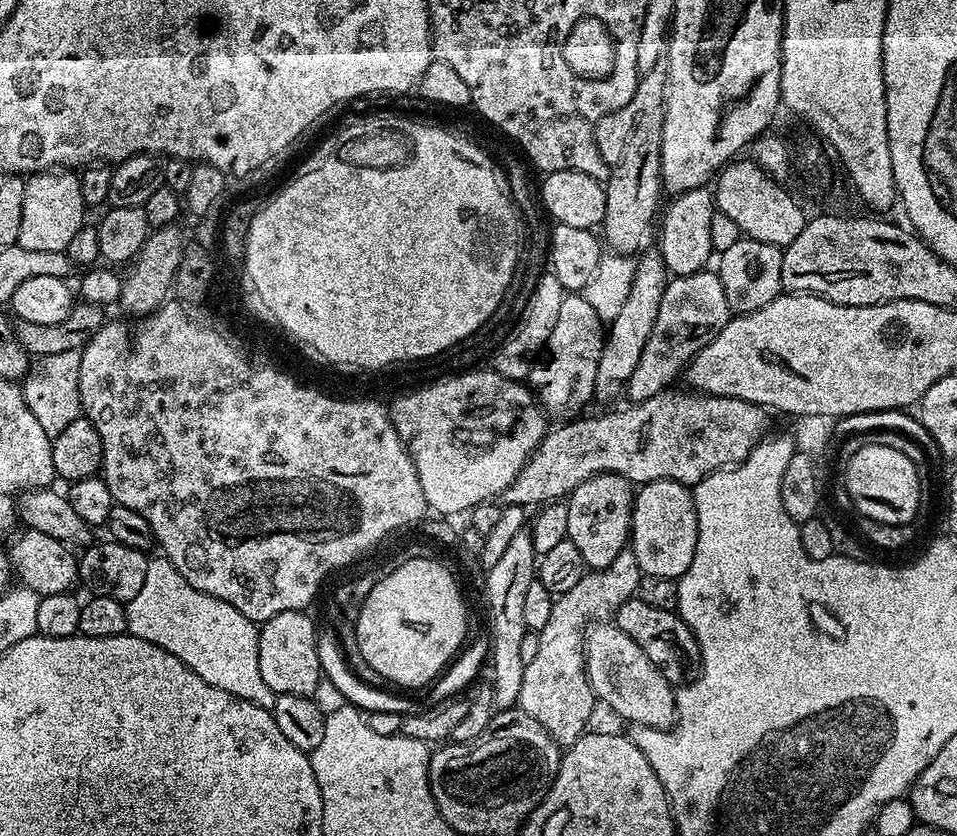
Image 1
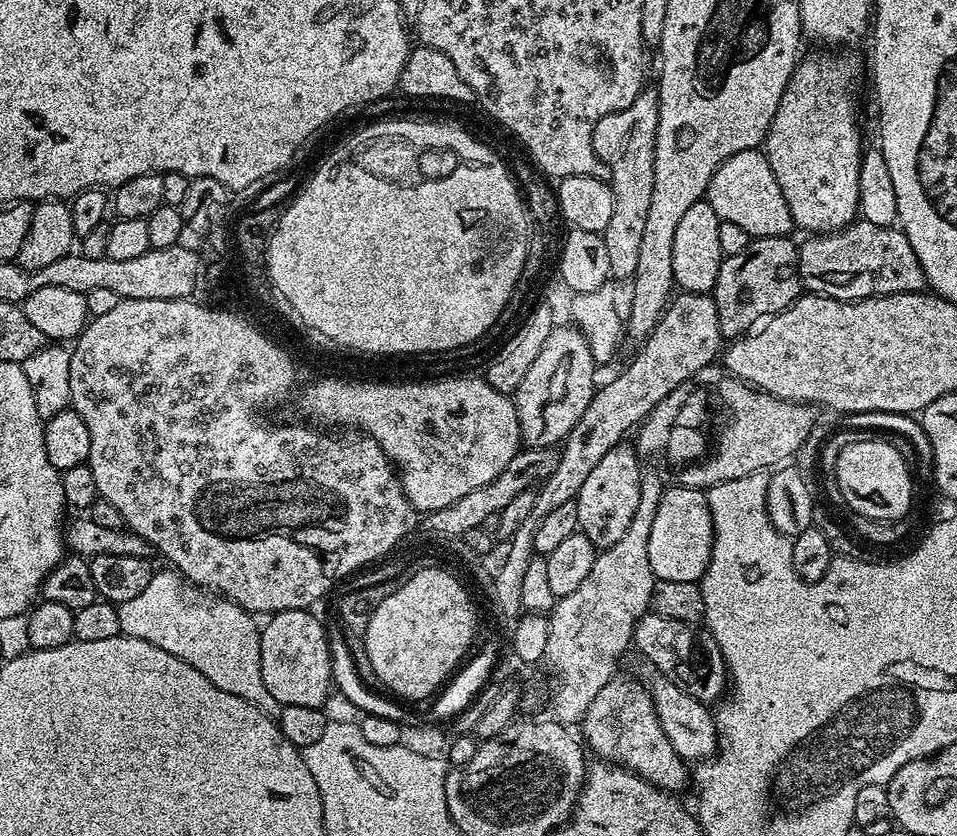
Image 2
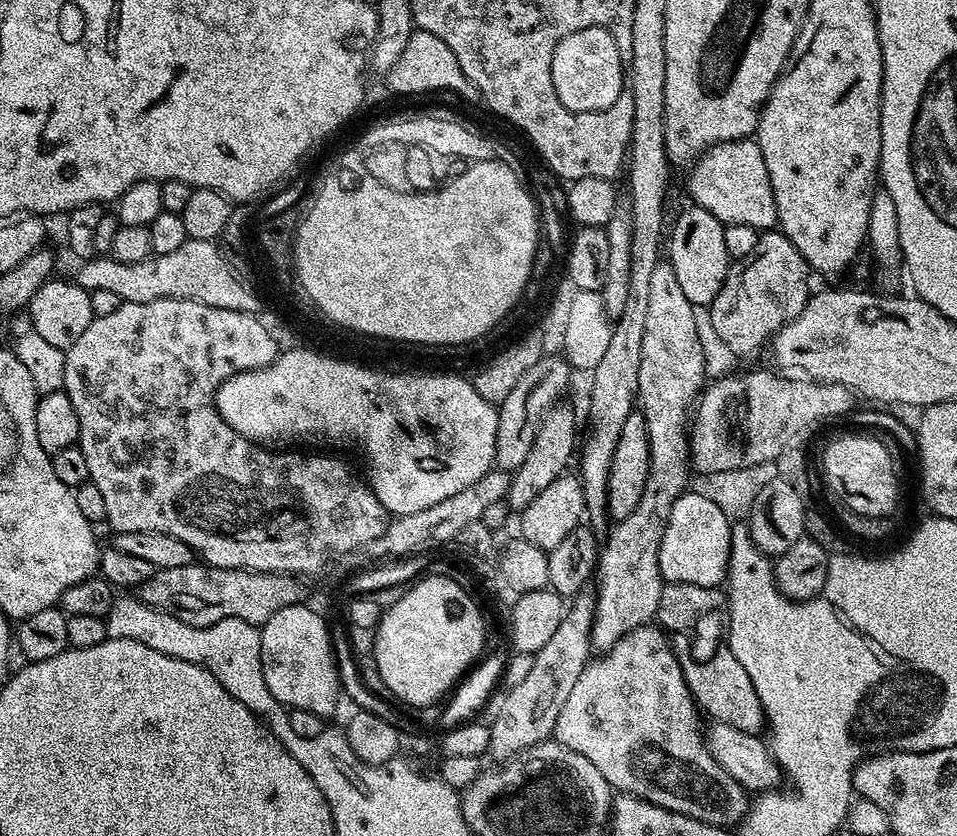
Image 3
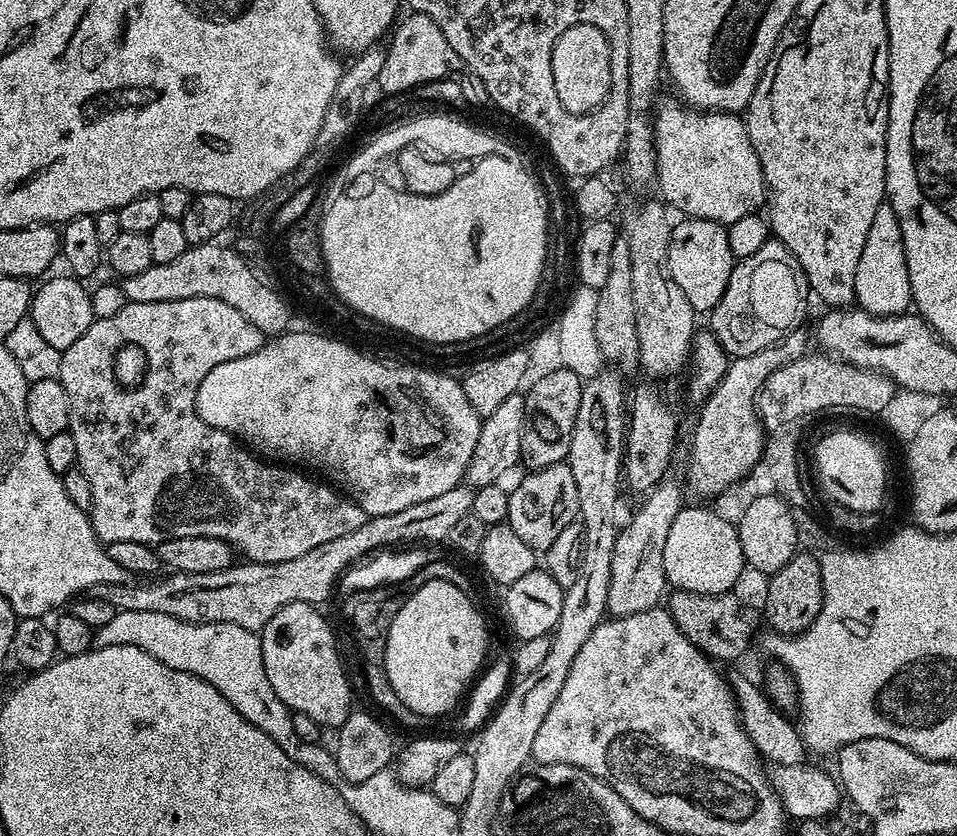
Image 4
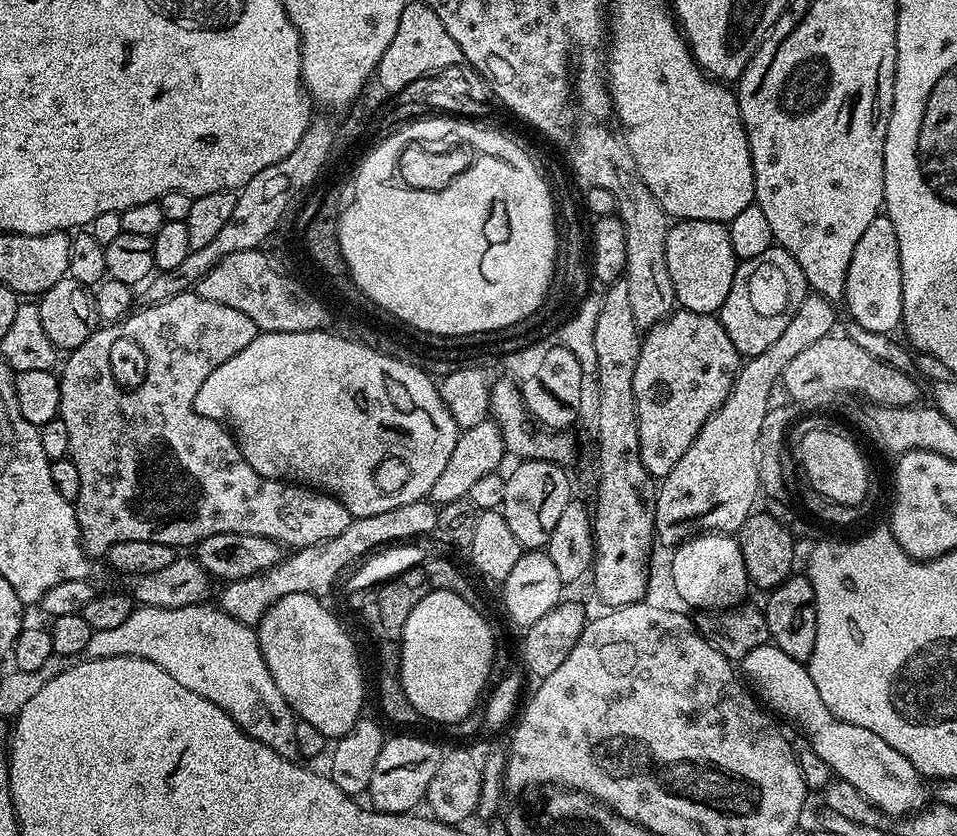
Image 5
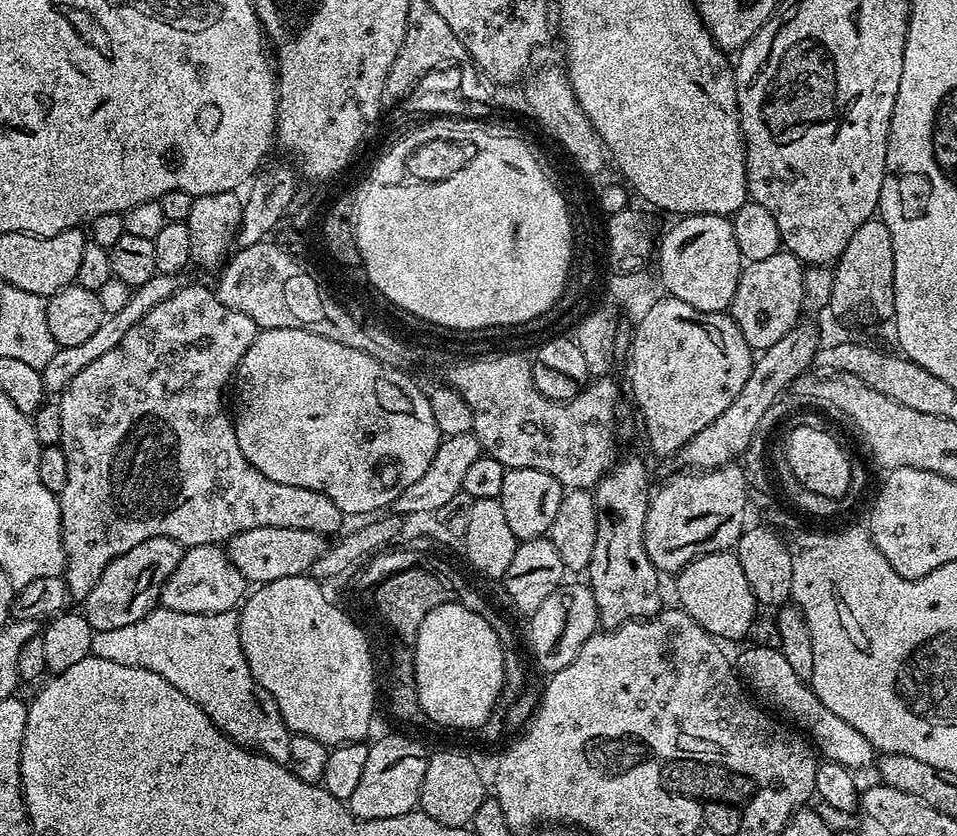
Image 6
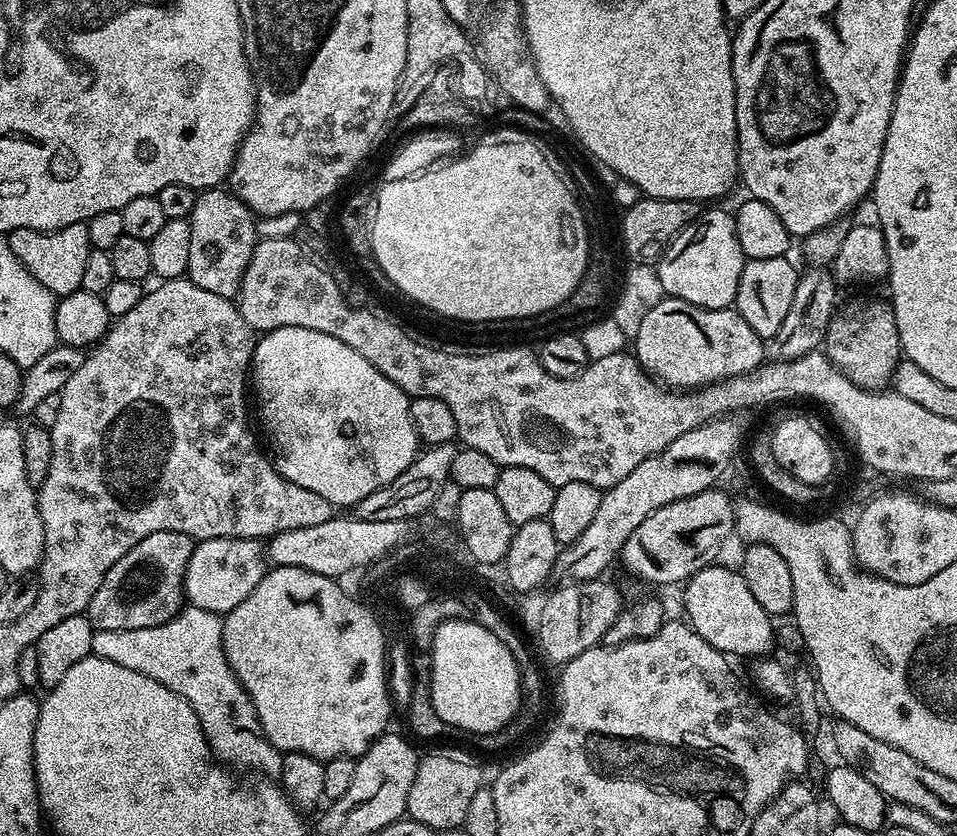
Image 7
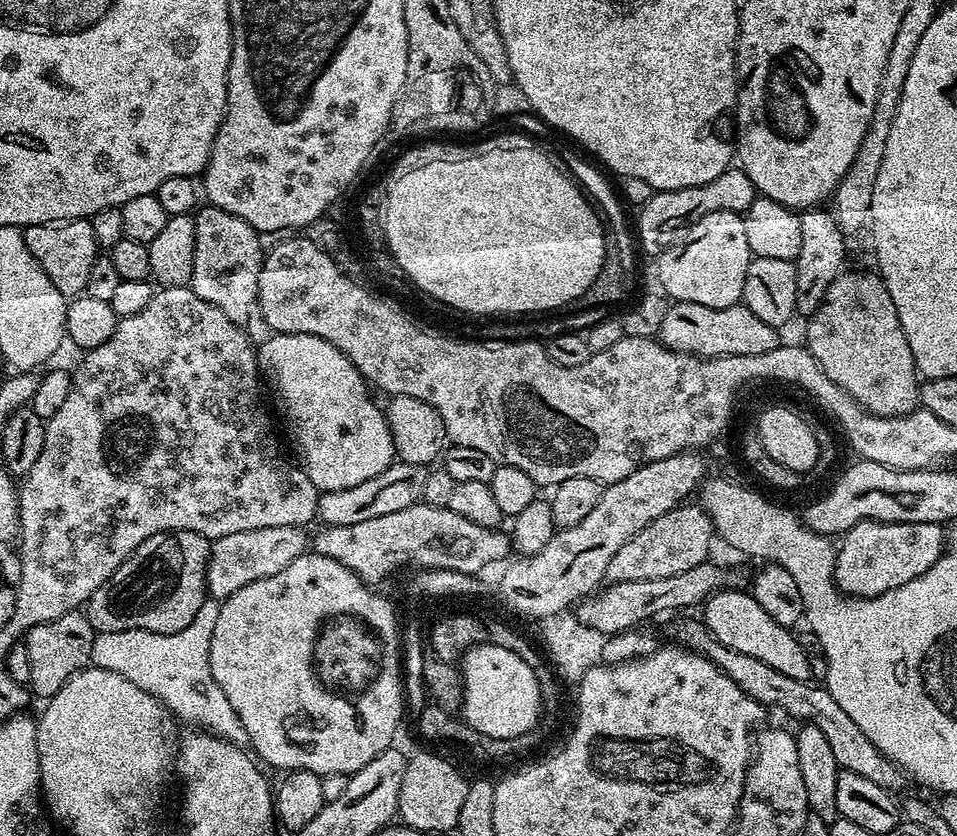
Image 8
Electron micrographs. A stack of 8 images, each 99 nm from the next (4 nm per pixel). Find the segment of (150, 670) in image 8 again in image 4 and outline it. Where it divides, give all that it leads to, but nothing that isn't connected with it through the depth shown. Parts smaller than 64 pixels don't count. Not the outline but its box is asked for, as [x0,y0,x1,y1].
[94,610,341,782]

